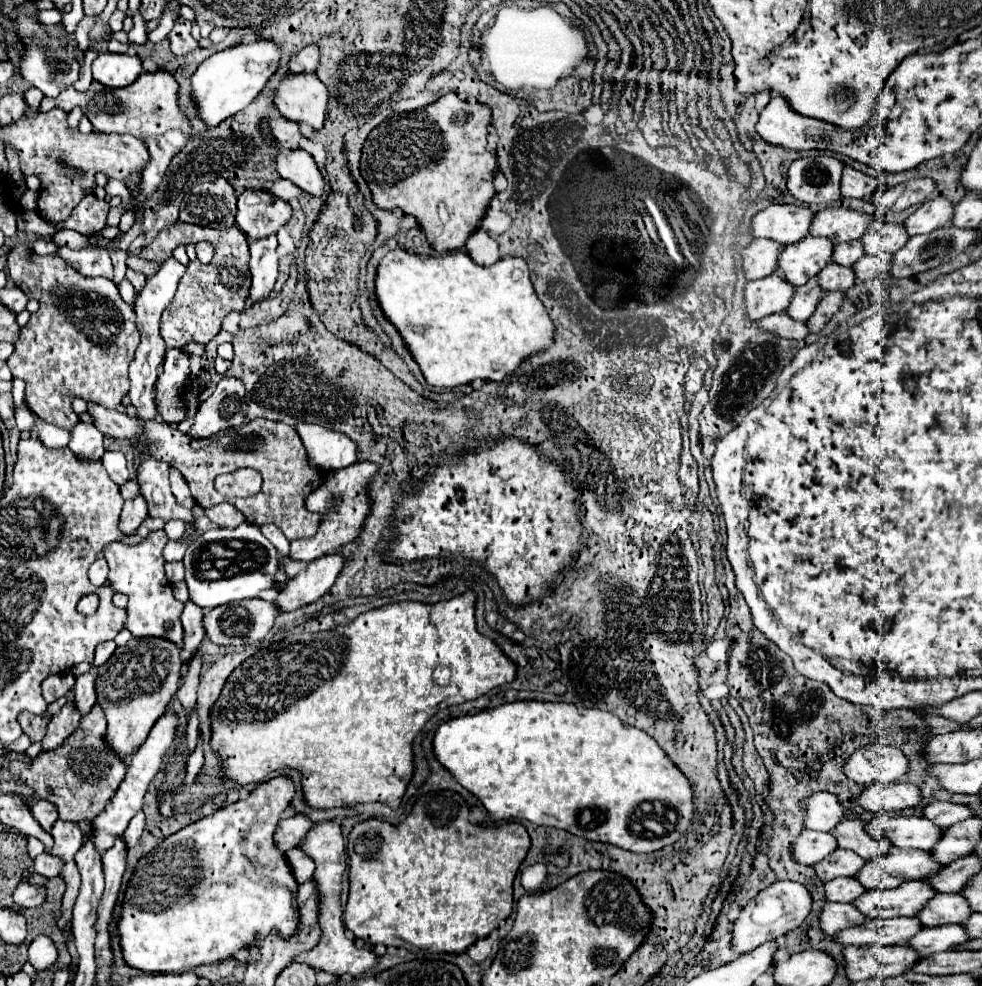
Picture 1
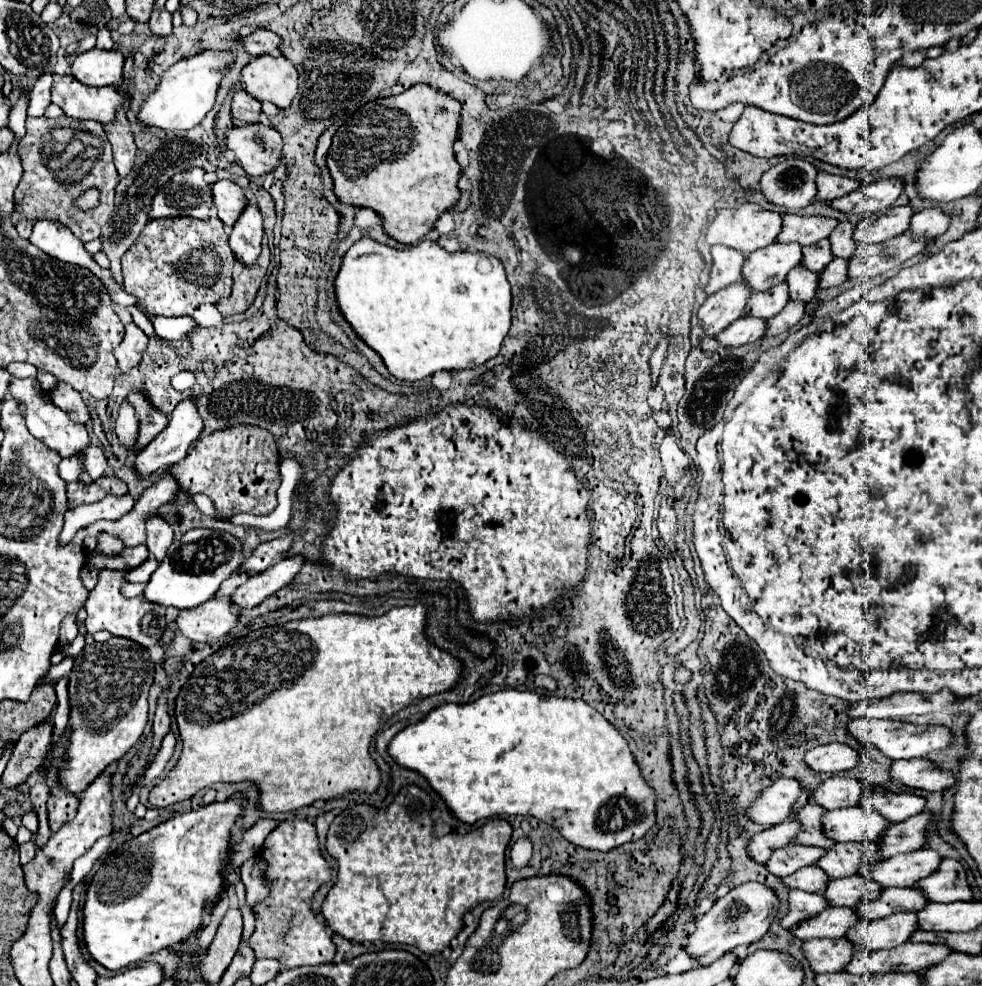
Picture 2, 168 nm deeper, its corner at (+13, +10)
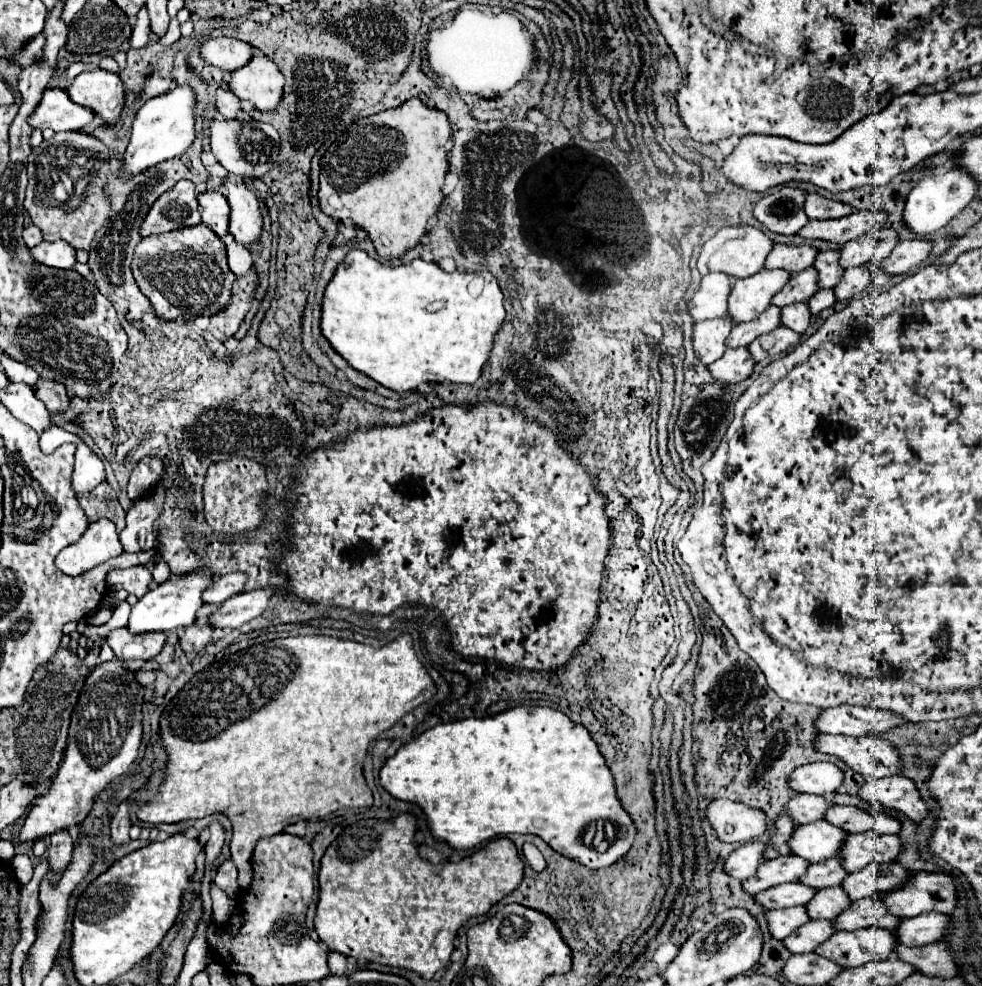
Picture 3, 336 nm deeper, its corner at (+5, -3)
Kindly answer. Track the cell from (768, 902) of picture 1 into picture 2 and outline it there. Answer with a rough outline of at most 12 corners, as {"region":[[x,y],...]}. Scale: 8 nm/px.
{"region":[[765,884],[731,888],[683,950],[709,966],[761,940],[779,900]]}

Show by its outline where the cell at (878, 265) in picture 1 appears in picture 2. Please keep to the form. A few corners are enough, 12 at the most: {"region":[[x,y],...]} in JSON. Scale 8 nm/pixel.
{"region":[[835,258],[821,272],[819,288],[847,280],[847,260]]}

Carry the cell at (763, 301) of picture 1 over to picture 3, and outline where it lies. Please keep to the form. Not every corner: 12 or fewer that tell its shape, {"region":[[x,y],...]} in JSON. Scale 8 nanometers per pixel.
{"region":[[729,315],[695,323],[693,349],[705,365],[725,353]]}

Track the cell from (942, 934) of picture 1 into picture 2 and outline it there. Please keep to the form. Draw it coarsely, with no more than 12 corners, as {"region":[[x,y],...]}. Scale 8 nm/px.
{"region":[[901,912],[861,918],[849,930],[863,950],[895,948],[917,930],[917,916]]}

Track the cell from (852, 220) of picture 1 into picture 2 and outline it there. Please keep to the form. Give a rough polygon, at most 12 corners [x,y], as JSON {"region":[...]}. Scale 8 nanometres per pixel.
{"region":[[783,214],[777,242],[811,246],[827,238],[837,220]]}

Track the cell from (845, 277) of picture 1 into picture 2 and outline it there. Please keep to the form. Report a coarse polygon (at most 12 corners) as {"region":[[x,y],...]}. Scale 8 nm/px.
{"region":[[801,266],[785,278],[789,298],[811,302],[819,274]]}

